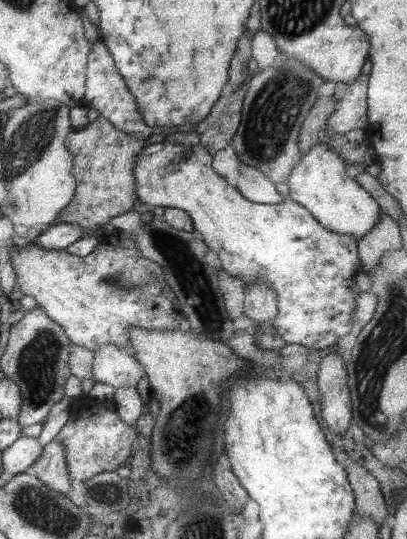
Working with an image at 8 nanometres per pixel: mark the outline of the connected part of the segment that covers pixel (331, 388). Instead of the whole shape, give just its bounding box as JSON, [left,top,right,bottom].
[317,350,353,436]

